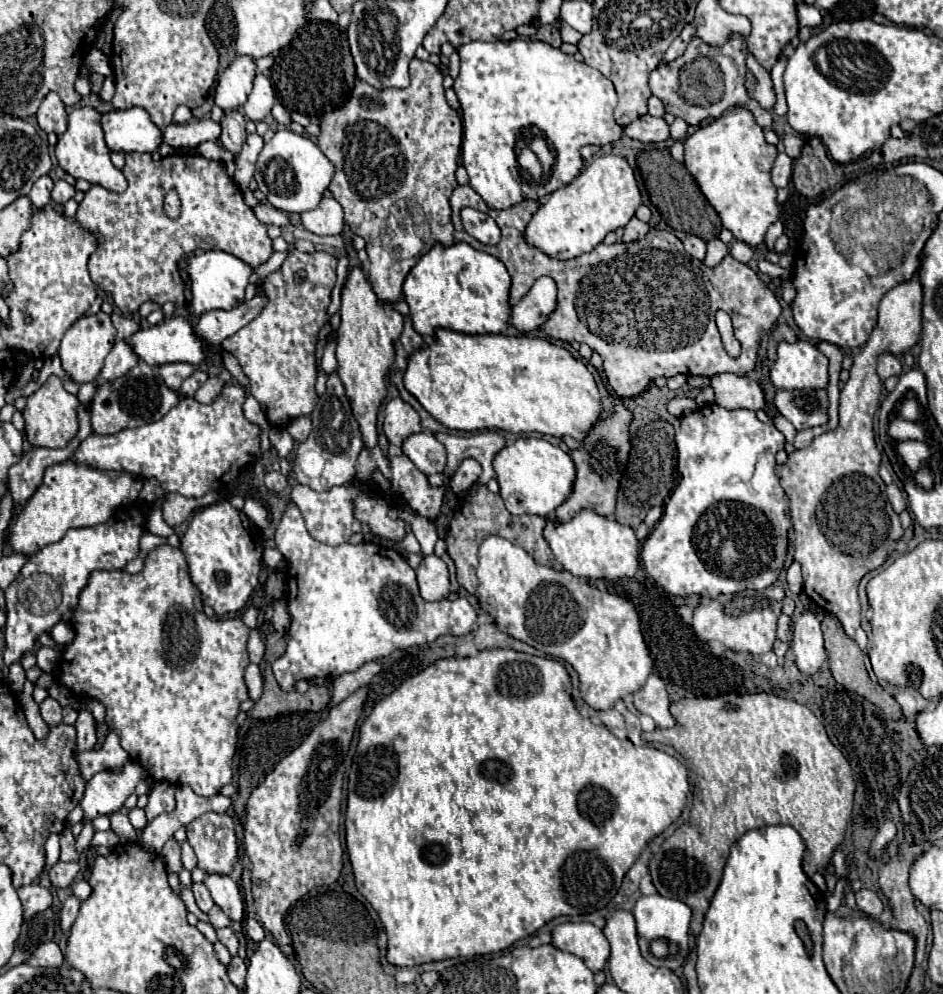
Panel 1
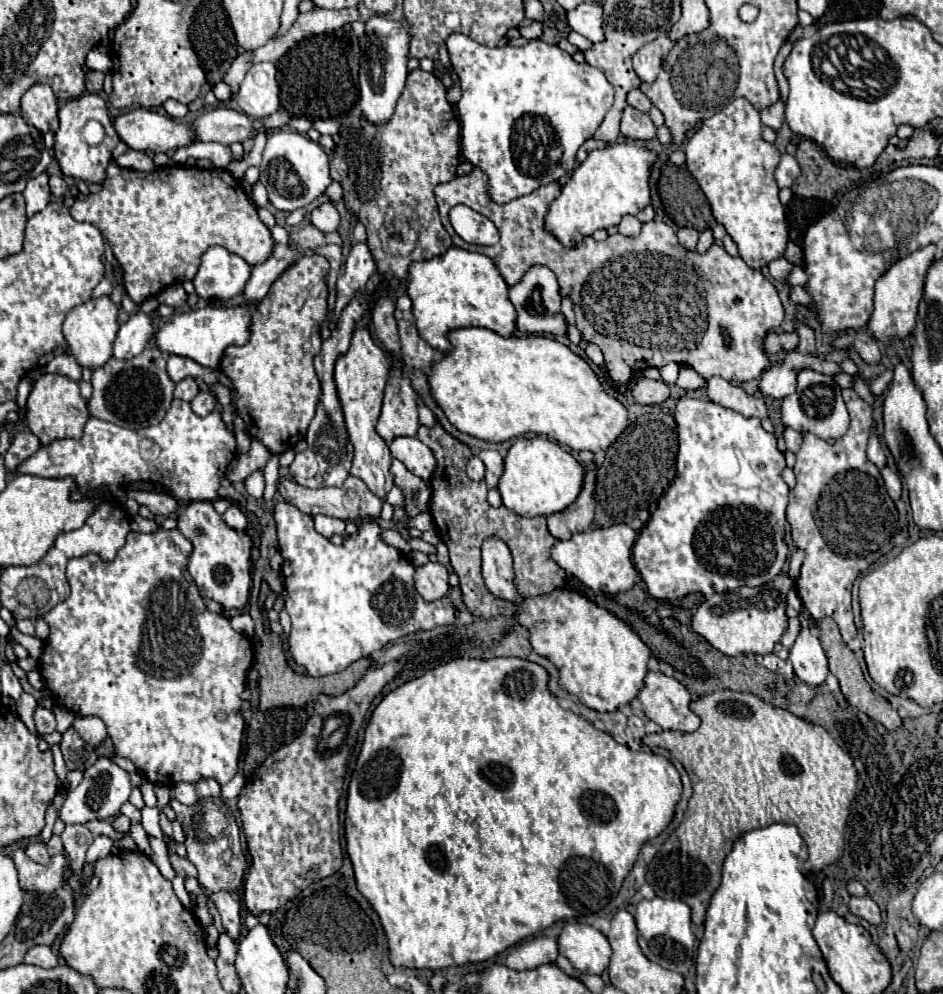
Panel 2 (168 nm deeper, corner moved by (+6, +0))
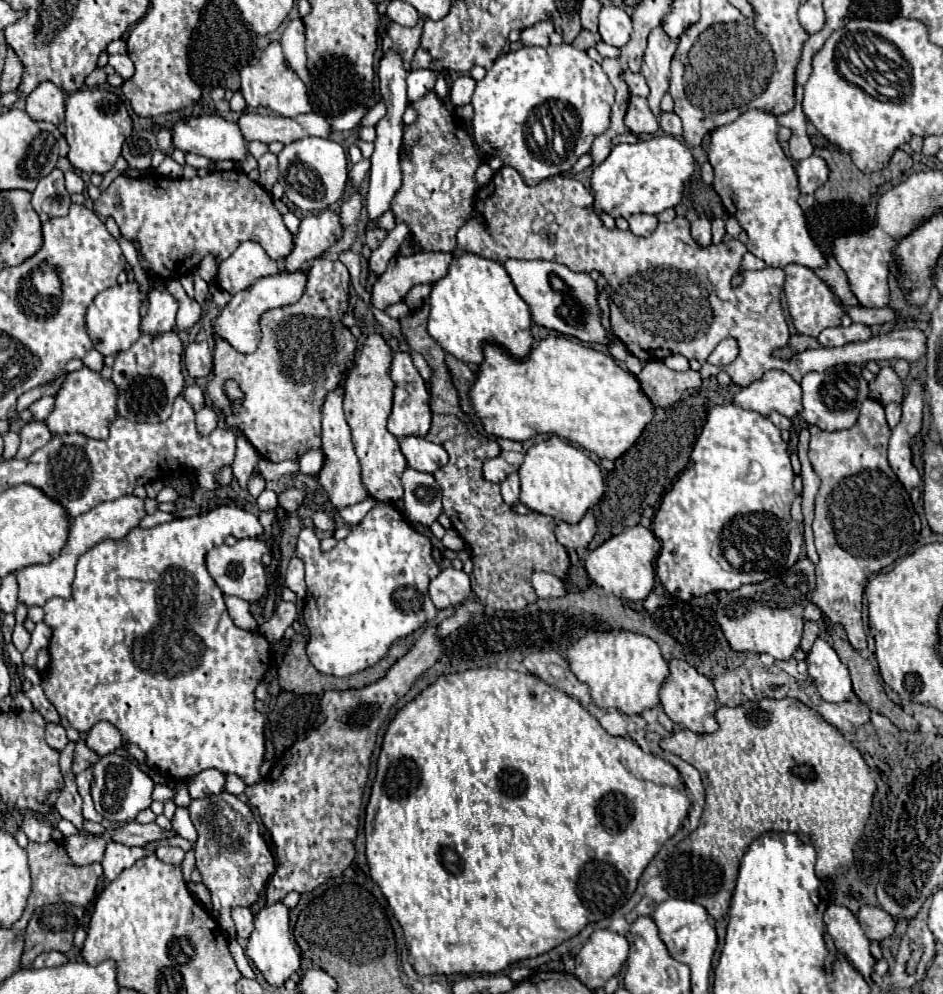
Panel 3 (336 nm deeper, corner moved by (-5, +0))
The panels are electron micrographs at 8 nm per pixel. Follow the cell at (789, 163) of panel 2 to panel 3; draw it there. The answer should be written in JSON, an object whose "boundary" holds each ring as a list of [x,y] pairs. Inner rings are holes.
{"boundary":[[[812,155],[796,165],[796,175],[800,181],[800,191],[804,195],[814,195],[814,191],[828,179],[828,165],[822,157]]]}

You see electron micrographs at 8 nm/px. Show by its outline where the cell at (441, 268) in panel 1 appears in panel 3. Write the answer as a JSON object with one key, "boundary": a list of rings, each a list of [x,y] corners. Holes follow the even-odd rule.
{"boundary":[[[462,253],[454,257],[448,275],[434,283],[428,301],[430,337],[446,353],[454,355],[462,363],[480,365],[484,361],[484,343],[502,347],[510,357],[518,361],[524,361],[530,355],[530,349],[534,345],[530,309],[518,295],[504,265],[474,253]]]}

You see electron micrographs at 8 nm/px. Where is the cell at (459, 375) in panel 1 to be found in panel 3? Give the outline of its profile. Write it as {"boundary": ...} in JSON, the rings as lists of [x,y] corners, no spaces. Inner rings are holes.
{"boundary":[[[546,337],[530,353],[526,361],[512,359],[498,345],[484,345],[484,363],[480,365],[478,379],[470,391],[472,405],[484,423],[484,429],[494,437],[512,441],[528,441],[536,433],[552,433],[582,449],[596,453],[600,459],[618,459],[642,435],[642,429],[654,415],[654,405],[644,395],[640,381],[622,369],[614,357],[604,355],[592,347],[584,347],[566,337]]]}

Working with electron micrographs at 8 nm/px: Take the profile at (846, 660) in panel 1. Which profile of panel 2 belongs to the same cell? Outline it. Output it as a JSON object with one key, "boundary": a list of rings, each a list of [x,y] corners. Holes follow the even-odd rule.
{"boundary":[[[825,617],[825,619],[819,621],[819,639],[821,639],[821,645],[823,645],[825,655],[827,655],[827,661],[829,661],[829,671],[839,679],[839,685],[841,685],[841,691],[843,691],[845,699],[847,699],[851,705],[855,705],[859,711],[867,713],[873,721],[879,721],[881,725],[885,725],[887,729],[897,729],[897,727],[901,727],[901,717],[899,717],[897,711],[891,707],[891,703],[889,703],[885,697],[881,697],[879,693],[875,693],[875,691],[871,689],[871,685],[865,681],[857,657],[855,657],[853,651],[843,643],[841,633],[839,633],[839,627],[837,627],[837,623],[835,623],[831,617]]]}

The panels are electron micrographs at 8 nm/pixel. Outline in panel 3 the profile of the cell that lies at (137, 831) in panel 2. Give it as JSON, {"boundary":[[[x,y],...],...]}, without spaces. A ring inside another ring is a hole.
{"boundary":[[[160,845],[158,851],[156,851],[156,857],[162,859],[164,863],[172,863],[172,865],[182,865],[182,859],[184,859],[184,849],[180,847],[164,847]]]}

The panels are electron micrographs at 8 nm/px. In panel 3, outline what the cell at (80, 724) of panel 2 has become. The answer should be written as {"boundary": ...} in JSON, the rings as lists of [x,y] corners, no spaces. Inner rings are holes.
{"boundary":[[[100,721],[90,729],[90,733],[86,737],[86,745],[92,751],[96,751],[98,755],[108,755],[122,745],[122,735],[108,721]]]}

